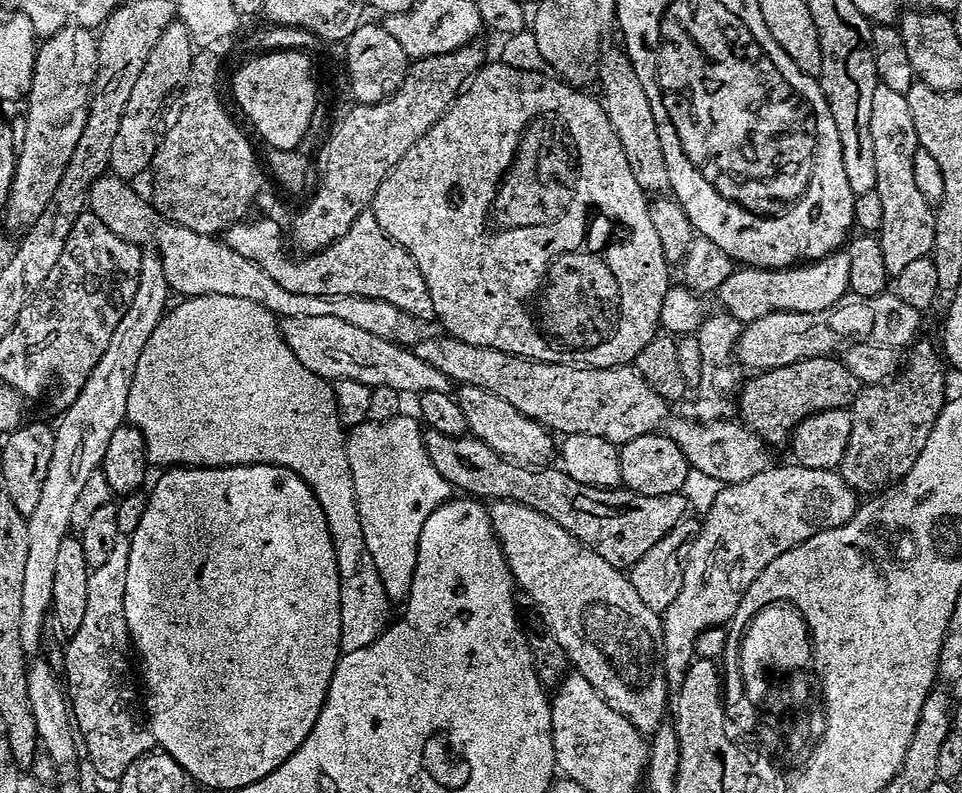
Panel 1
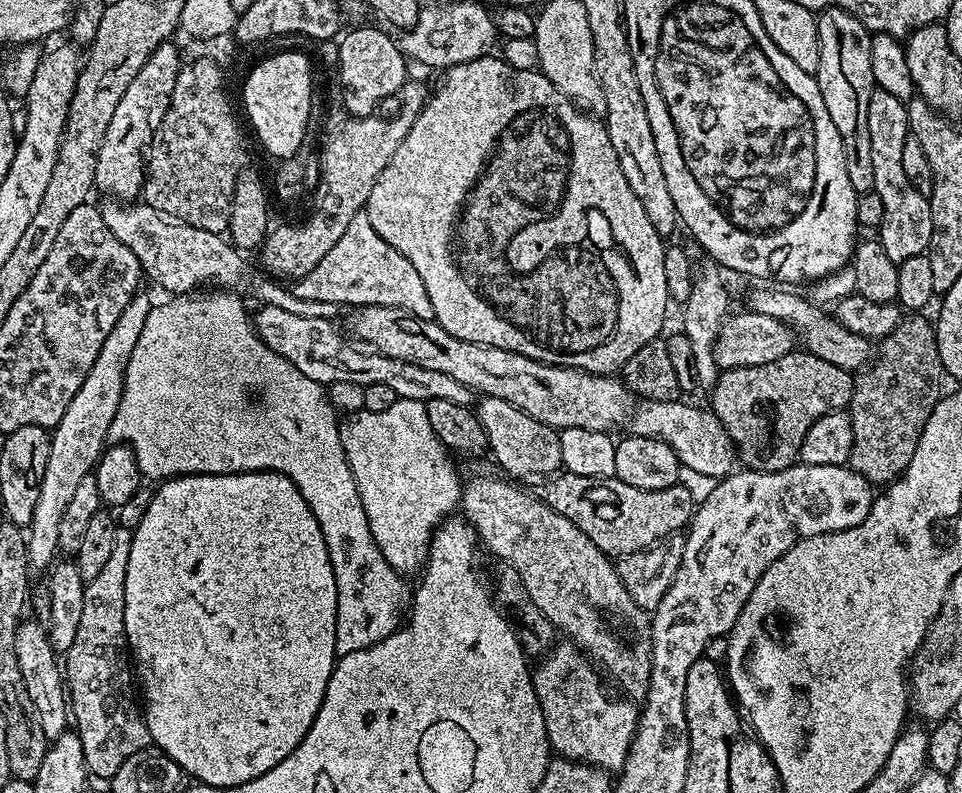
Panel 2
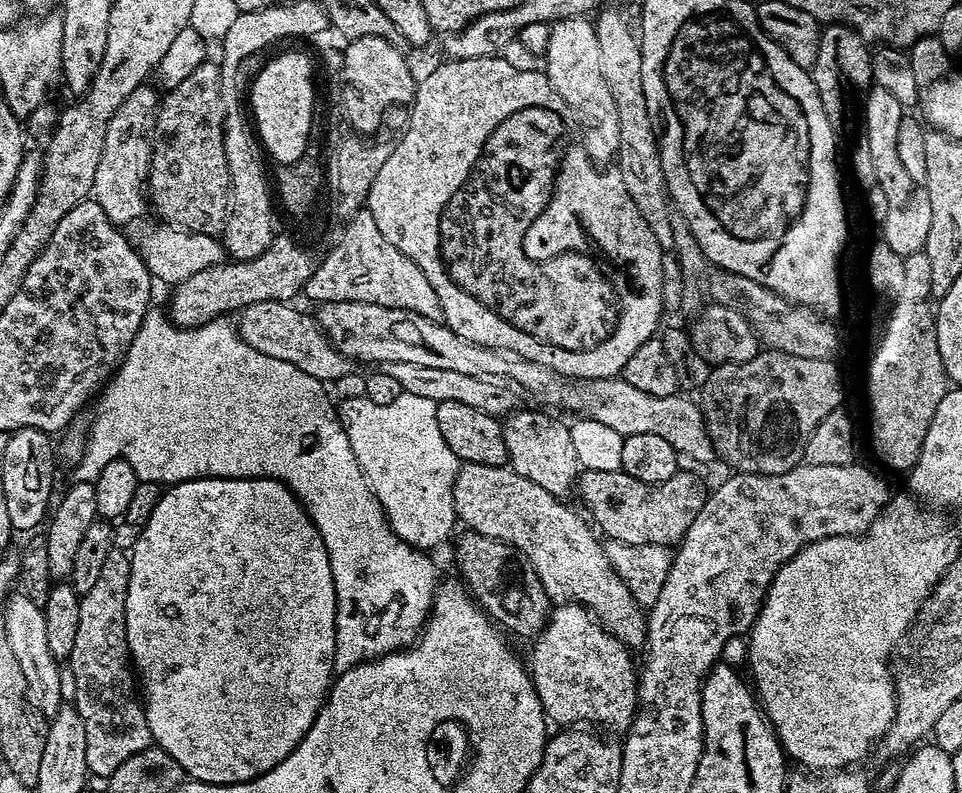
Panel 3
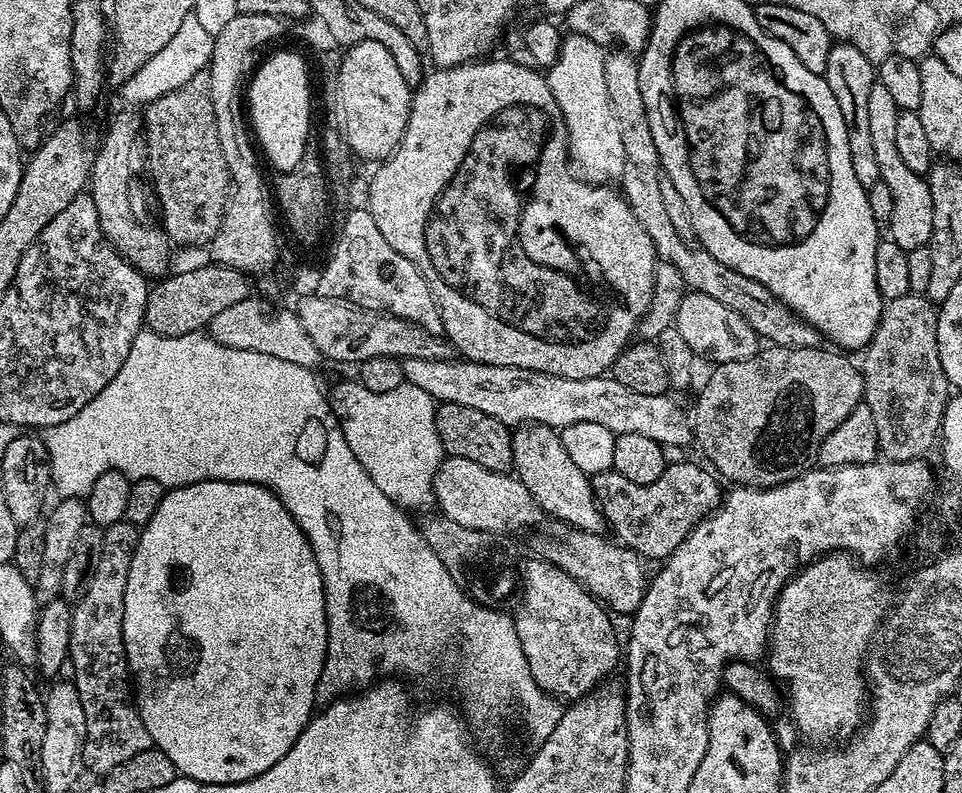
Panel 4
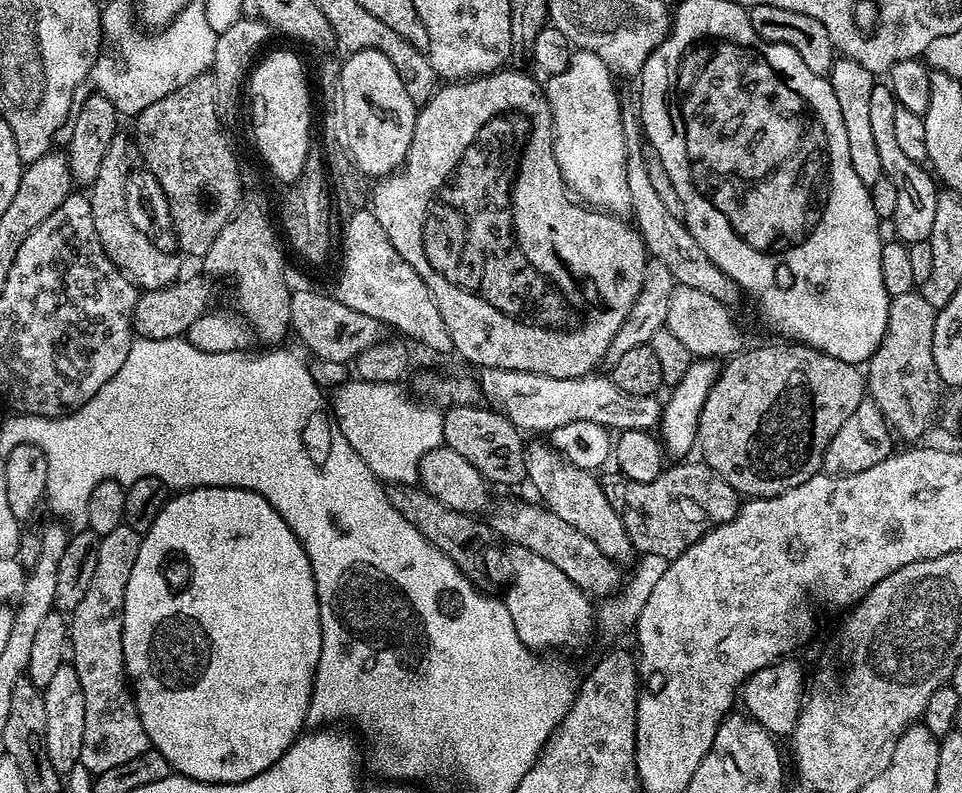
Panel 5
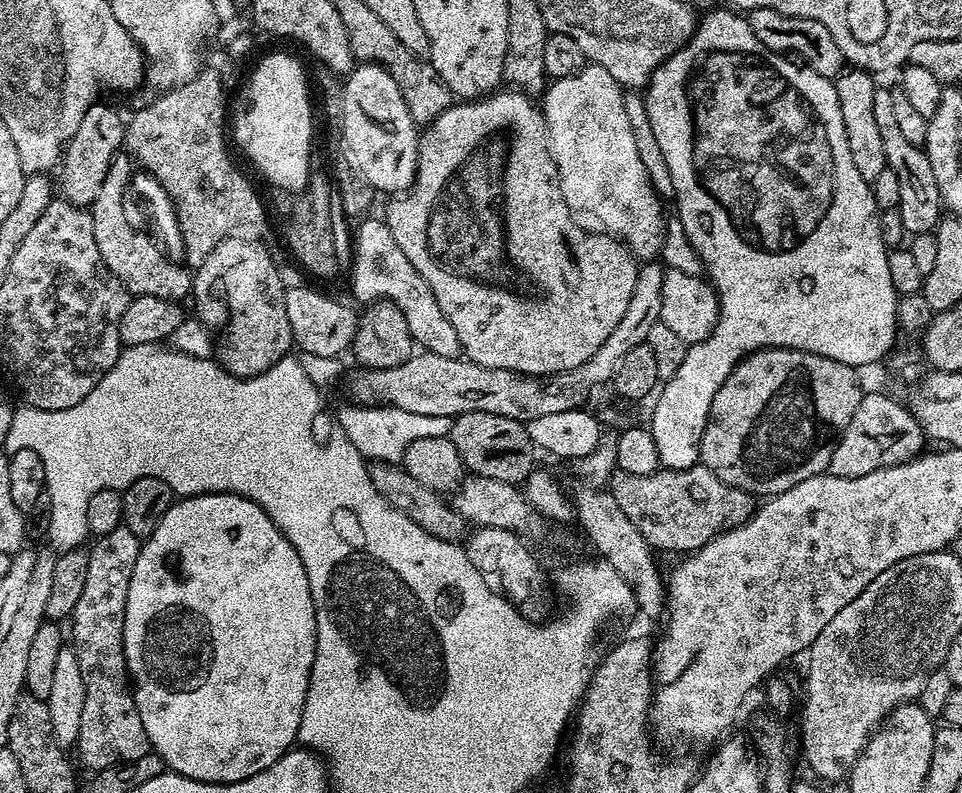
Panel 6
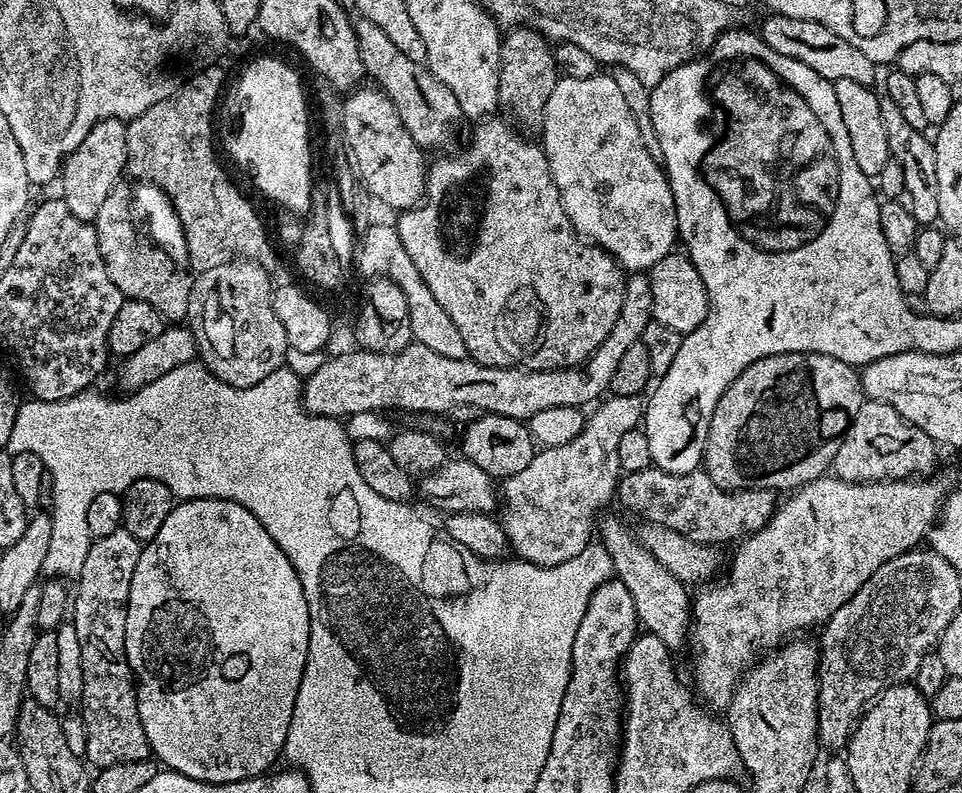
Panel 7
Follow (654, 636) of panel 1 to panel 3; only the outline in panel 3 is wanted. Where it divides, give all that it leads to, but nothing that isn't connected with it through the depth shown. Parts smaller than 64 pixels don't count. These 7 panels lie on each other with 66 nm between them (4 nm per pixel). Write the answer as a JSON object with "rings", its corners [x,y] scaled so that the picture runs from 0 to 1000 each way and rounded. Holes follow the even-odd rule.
{"rings":[[[479,584],[472,603],[470,628],[475,657],[479,662],[482,661],[481,665],[485,670],[496,671],[505,678],[521,681],[523,686],[530,687],[540,700],[542,696],[546,701],[544,705],[552,725],[559,733],[571,758],[578,762],[594,759],[611,768],[624,788],[634,801],[640,802],[654,820],[664,818],[668,813],[672,796],[670,773],[632,715],[625,682],[620,682],[621,672],[616,670],[612,657],[602,644],[599,647],[597,642],[589,641],[583,629],[563,618],[563,613],[555,613],[551,603],[543,603],[528,588]]]}

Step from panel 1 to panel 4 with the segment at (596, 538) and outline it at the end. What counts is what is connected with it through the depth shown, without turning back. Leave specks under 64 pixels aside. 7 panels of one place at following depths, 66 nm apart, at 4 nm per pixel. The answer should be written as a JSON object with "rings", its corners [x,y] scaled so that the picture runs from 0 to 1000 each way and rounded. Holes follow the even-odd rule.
{"rings":[[[695,584],[690,596],[675,610],[655,608],[655,603],[647,603],[647,598],[639,593],[621,595],[614,602],[615,622],[624,634],[629,662],[634,671],[636,666],[635,675],[650,691],[665,697],[666,702],[686,709],[705,694],[721,663],[751,634],[749,607],[735,589],[732,590],[723,585]]]}

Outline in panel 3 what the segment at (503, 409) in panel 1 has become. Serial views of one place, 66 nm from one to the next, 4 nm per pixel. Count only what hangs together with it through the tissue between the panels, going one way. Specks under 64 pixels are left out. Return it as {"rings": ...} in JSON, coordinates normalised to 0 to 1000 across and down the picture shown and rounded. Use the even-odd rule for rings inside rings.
{"rings":[[[533,518],[522,535],[528,585],[532,594],[543,603],[551,603],[555,613],[563,613],[563,618],[579,628],[588,627],[589,620],[596,619],[597,607],[601,599],[601,586],[593,562],[590,535],[577,530],[565,520],[541,518]]]}

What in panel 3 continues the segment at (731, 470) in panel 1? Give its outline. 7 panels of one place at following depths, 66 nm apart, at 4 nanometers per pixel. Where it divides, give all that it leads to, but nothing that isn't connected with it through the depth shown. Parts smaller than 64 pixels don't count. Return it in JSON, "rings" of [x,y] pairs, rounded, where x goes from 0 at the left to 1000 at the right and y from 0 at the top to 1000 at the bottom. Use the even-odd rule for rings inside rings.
{"rings":[[[648,477],[635,479],[613,479],[606,485],[603,494],[603,515],[608,526],[617,532],[627,532],[634,542],[642,542],[644,550],[655,547],[684,547],[684,552],[692,552],[696,562],[708,576],[716,575],[719,580],[732,585],[741,579],[742,566],[732,522],[722,503],[714,504],[711,497],[680,502],[680,497],[667,497],[655,487]]]}

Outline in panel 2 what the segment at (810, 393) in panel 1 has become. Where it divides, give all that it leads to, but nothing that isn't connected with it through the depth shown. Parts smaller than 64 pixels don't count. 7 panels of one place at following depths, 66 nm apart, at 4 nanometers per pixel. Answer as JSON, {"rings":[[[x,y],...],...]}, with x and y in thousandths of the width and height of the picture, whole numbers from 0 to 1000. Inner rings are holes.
{"rings":[[[824,441],[792,462],[752,465],[738,493],[738,517],[751,532],[774,591],[808,595],[832,580],[834,552],[842,537],[860,520],[880,516],[888,492],[887,470],[841,444]]]}

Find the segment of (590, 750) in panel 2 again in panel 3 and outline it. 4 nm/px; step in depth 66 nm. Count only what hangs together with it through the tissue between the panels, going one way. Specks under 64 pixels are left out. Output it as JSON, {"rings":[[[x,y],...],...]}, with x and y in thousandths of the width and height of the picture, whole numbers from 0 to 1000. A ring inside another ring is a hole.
{"rings":[[[594,759],[589,762],[578,762],[573,768],[572,776],[569,778],[567,789],[562,793],[560,802],[557,803],[553,817],[553,837],[551,836],[551,851],[553,854],[553,864],[559,875],[559,880],[565,892],[565,902],[575,914],[578,916],[615,916],[611,913],[625,913],[628,918],[637,918],[638,922],[644,923],[643,926],[652,924],[653,917],[657,913],[657,903],[661,898],[661,860],[663,856],[662,844],[659,841],[659,832],[655,828],[654,818],[649,816],[640,802],[634,801],[627,789],[624,788],[616,778],[611,768],[604,765],[601,762]]]}

